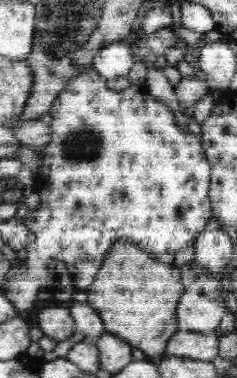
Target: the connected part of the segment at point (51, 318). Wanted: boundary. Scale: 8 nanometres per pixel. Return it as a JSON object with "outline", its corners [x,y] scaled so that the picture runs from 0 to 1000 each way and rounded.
{"outline":[[[190,812],[156,833],[156,862],[241,905],[308,889],[321,878],[316,849],[283,812]]]}

